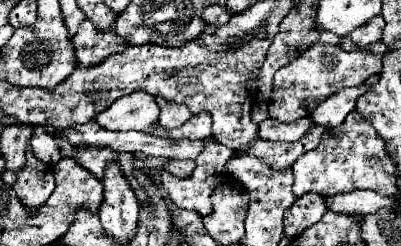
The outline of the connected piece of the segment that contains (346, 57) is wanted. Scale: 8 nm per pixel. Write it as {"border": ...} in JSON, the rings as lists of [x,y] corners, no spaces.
{"border":[[[314,44],[306,52],[302,52],[292,64],[276,72],[272,94],[268,100],[268,114],[270,118],[286,124],[298,118],[306,118],[328,96],[336,94],[346,86],[360,86],[368,76],[378,74],[380,70],[382,70],[382,62],[378,54],[344,52],[340,46]]]}

